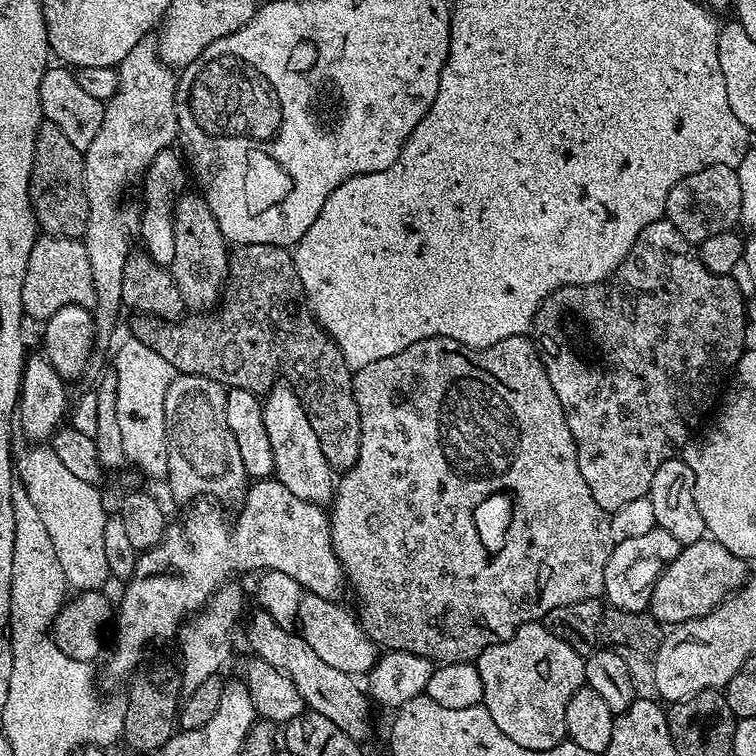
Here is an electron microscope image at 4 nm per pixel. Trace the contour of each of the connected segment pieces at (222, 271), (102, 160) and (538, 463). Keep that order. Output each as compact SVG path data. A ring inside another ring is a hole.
M195 195L184 196L180 201L172 204L170 219L174 234L174 258L170 271L185 305L192 310L208 310L221 299L228 275L230 244L225 240L203 195Z
M146 38L118 65L120 81L116 84L116 93L106 100L102 126L98 134L94 134L94 142L84 152L84 185L88 195L88 225L82 237L86 246L86 254L90 258L90 274L94 278L94 290L96 291L96 302L94 305L94 319L96 330L101 337L108 336L116 328L116 319L122 313L122 278L124 267L130 255L128 249L128 220L124 212L116 208L116 195L120 188L127 186L131 180L139 181L148 171L148 167L154 162L154 158L160 152L169 151L172 143L178 140L178 129L176 127L176 82L177 73L169 68L160 58L156 51L156 41Z
M527 335L515 336L514 338L506 338L489 348L468 348L465 344L460 344L449 336L431 336L425 340L414 342L410 346L406 346L406 350L402 350L398 354L390 354L390 358L378 358L378 362L370 362L370 366L362 366L355 369L352 377L352 389L356 395L358 410L360 411L360 449L358 450L356 461L354 461L351 468L341 475L344 476L341 480L339 477L338 487L334 492L334 503L330 508L331 543L334 554L340 560L343 579L346 581L349 589L352 587L352 592L356 595L356 604L360 607L358 619L361 627L368 632L371 639L387 649L413 652L419 656L425 656L426 659L435 662L437 665L472 662L475 661L476 657L481 656L492 644L498 644L501 640L508 640L523 624L543 621L545 618L551 617L557 608L566 606L570 602L593 600L604 591L606 562L610 558L614 547L612 521L609 513L604 512L602 506L598 506L598 502L594 502L594 494L590 494L590 486L586 486L586 478L582 478L582 470L578 462L578 454L576 453L576 440L572 437L572 431L566 422L564 407L562 406L562 402L558 400L558 394L550 382L545 361L542 359L542 356L540 360L535 346L528 339Z

